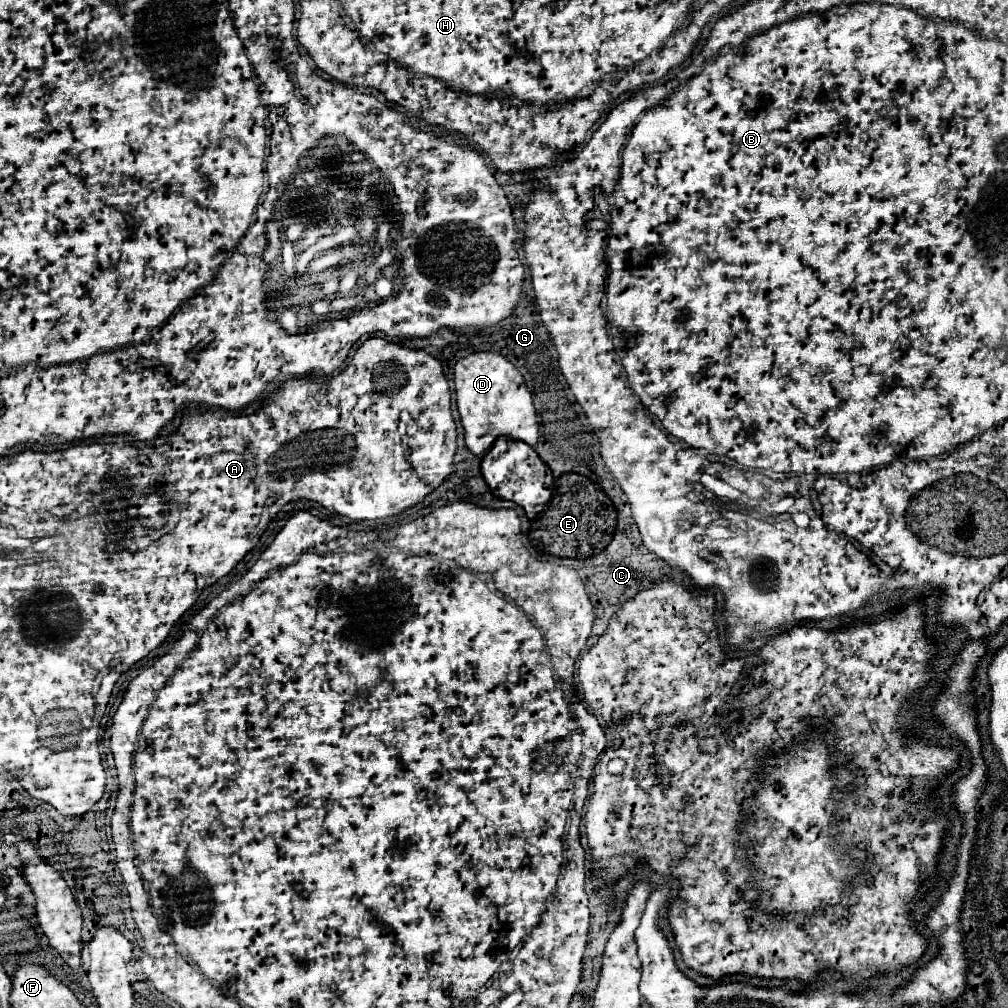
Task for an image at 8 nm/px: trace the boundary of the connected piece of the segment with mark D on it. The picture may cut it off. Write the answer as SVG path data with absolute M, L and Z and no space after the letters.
M474 352L458 360L454 368L454 388L464 440L472 454L482 456L500 436L510 436L534 446L540 438L538 416L522 374L504 356L494 352Z

